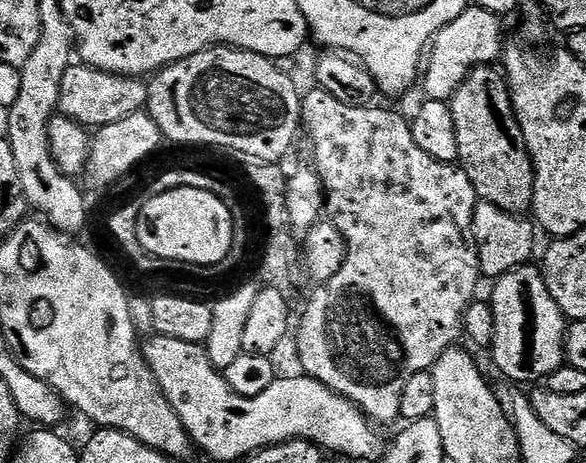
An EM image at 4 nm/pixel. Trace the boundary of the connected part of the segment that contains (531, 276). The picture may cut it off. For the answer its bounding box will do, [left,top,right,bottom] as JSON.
[489,265,565,384]

